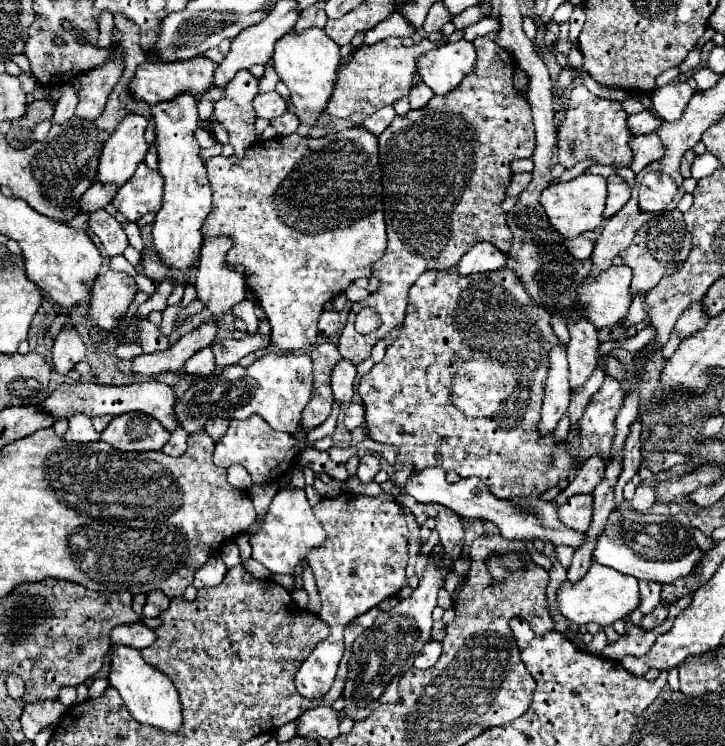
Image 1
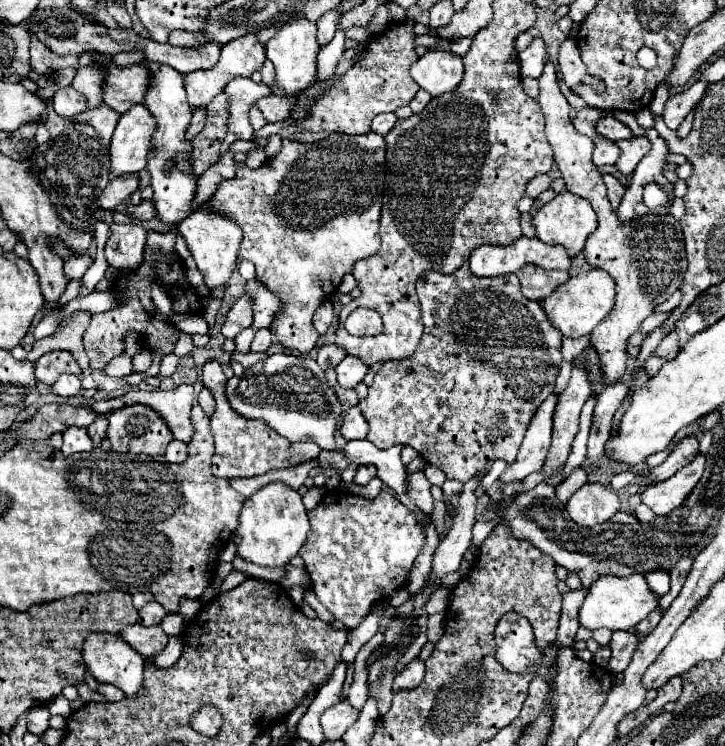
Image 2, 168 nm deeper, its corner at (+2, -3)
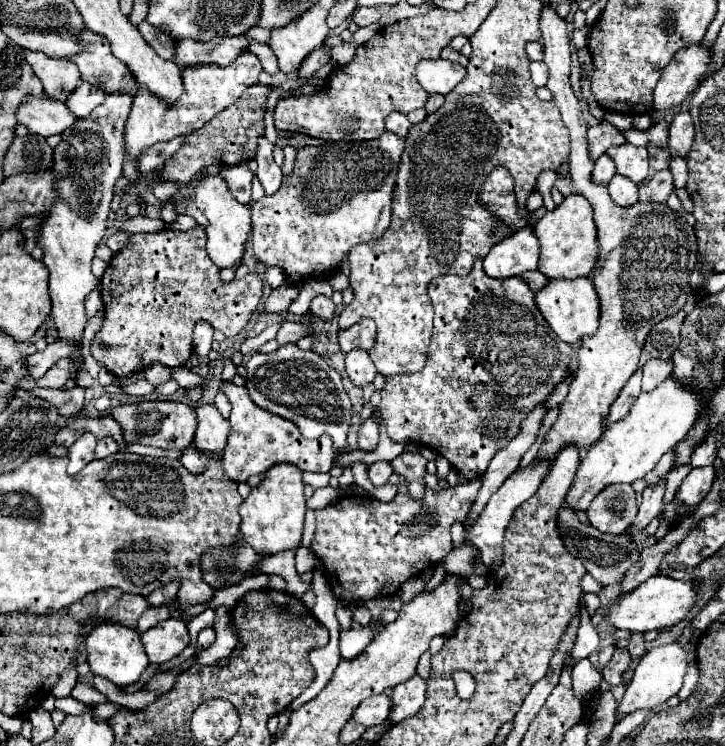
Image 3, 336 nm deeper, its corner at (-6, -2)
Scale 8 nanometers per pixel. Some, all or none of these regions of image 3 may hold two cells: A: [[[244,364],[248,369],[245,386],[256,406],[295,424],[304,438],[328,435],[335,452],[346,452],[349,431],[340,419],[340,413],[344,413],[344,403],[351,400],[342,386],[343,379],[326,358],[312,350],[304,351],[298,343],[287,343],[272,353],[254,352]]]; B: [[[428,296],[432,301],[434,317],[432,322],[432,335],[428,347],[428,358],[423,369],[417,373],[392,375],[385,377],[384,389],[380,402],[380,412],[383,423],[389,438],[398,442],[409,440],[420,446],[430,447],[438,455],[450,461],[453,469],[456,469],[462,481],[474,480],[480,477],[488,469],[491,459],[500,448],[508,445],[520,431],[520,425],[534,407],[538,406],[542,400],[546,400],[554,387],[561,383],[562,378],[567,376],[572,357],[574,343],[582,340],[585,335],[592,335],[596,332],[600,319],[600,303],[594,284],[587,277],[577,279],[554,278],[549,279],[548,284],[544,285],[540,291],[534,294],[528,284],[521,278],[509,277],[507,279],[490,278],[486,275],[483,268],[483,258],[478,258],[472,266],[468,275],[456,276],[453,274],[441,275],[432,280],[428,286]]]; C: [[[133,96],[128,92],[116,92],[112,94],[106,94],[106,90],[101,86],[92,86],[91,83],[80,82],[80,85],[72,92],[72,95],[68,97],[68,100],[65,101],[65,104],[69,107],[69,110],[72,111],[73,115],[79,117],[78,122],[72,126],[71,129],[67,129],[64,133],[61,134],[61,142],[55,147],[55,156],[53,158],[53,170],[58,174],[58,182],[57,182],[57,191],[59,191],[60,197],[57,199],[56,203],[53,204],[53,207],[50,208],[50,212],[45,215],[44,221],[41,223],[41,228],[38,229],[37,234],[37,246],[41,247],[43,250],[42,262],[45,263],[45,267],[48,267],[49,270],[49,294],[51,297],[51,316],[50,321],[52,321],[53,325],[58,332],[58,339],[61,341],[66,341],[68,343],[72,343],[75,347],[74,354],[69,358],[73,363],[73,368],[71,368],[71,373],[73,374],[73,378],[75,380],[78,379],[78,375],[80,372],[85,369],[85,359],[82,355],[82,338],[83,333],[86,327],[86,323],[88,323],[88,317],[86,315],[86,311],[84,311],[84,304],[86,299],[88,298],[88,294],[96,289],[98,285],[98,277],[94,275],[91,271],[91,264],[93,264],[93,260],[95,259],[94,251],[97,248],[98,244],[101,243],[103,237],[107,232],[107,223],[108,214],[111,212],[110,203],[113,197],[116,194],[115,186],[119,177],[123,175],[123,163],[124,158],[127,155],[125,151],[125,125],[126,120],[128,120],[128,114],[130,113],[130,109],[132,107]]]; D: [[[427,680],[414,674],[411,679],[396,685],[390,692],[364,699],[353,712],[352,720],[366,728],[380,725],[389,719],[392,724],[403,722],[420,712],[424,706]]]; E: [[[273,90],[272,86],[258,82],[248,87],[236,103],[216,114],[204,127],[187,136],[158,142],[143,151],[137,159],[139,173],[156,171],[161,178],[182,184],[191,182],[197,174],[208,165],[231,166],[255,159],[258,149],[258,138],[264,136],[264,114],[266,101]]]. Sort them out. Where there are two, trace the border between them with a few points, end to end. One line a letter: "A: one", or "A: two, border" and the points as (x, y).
A: one
B: two, border (535, 294), (533, 296), (535, 306), (547, 325), (570, 346)
C: two, border (106, 94), (103, 101), (90, 114), (79, 118)
D: two, border (390, 692), (392, 706), (388, 715), (389, 718)
E: two, border (187, 136), (184, 142), (162, 164), (158, 172)

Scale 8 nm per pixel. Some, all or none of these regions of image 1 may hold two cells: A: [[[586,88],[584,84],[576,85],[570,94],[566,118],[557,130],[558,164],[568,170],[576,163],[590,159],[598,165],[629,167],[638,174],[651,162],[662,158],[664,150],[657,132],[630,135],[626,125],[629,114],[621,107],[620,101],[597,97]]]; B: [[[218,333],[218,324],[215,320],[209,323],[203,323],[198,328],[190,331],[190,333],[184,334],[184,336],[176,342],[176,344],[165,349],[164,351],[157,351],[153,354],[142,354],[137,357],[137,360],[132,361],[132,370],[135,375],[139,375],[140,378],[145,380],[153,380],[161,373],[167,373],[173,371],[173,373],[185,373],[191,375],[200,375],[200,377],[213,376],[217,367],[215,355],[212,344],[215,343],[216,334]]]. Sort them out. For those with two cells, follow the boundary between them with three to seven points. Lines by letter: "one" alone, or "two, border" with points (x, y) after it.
A: two, border (633, 137), (628, 141), (629, 149), (632, 153), (629, 166)
B: two, border (210, 347), (206, 346), (198, 350), (182, 366), (183, 370)

